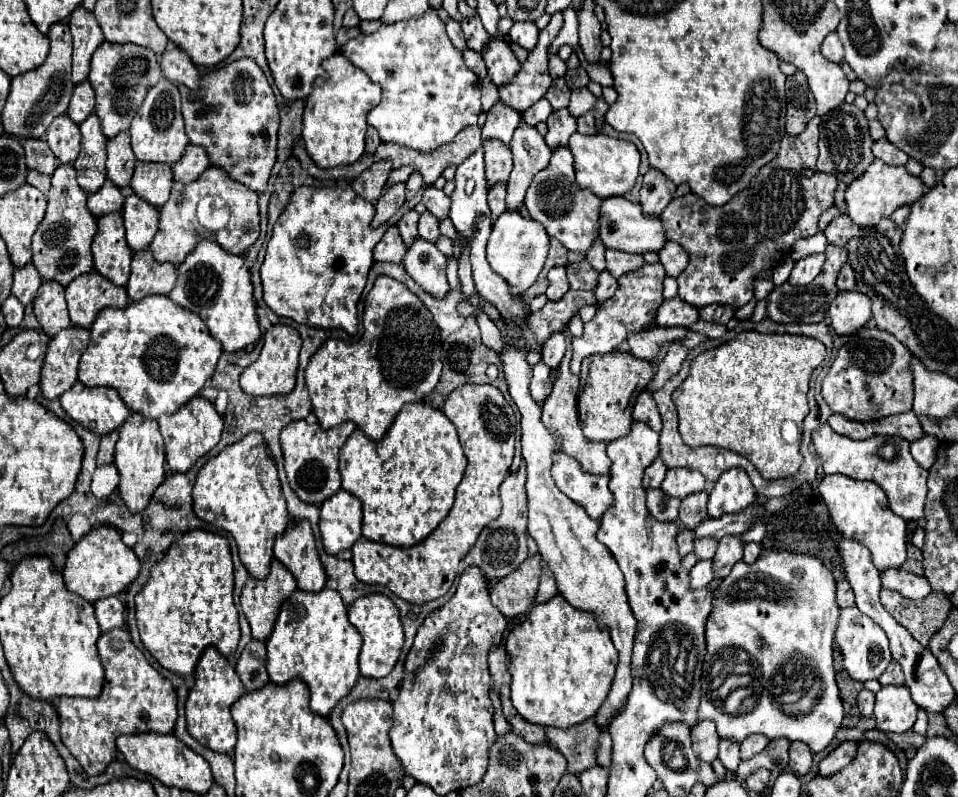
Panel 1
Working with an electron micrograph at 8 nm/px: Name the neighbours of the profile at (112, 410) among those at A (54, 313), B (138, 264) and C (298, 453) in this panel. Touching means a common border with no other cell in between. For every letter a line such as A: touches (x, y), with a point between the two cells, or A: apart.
A: apart
B: apart
C: apart

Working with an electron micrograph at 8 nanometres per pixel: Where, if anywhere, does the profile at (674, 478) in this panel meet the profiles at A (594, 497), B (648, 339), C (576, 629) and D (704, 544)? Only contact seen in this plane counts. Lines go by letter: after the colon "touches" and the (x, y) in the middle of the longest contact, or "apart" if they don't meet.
A: apart
B: apart
C: apart
D: apart

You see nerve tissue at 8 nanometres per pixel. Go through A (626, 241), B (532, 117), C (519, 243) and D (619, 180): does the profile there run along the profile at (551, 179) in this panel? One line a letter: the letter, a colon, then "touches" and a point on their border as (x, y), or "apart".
A: touches (598, 219)
B: apart
C: touches (542, 226)
D: touches (575, 178)

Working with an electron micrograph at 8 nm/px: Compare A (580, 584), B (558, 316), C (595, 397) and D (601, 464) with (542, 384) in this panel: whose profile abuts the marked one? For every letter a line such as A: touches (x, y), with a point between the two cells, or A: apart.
A: touches (530, 391)
B: apart
C: apart
D: touches (547, 395)

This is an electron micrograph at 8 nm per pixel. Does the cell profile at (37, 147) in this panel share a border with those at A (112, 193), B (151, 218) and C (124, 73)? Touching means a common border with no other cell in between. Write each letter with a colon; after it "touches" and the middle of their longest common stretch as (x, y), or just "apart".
A: apart
B: apart
C: apart

